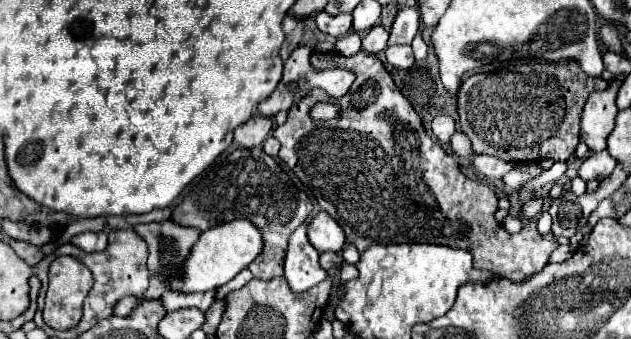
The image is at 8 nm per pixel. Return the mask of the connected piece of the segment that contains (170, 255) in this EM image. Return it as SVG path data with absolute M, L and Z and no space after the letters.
M173 221L137 225L135 231L149 245L149 263L147 265L149 265L149 273L151 273L151 285L149 285L149 289L147 289L147 293L143 297L139 297L139 299L125 297L123 301L119 301L117 307L115 307L115 315L119 315L119 317L123 317L125 313L129 315L133 311L133 307L139 305L143 299L159 299L165 291L169 291L169 287L165 287L165 283L161 283L159 275L177 275L177 271L181 271L181 263L185 263L185 259L189 257L191 247L193 247L193 243L201 235L201 231L197 231L197 227L177 227L177 223L173 223Z

